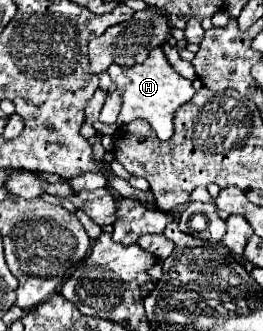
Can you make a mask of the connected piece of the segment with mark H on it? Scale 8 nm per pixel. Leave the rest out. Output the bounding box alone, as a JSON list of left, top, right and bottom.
[107,47,195,141]

